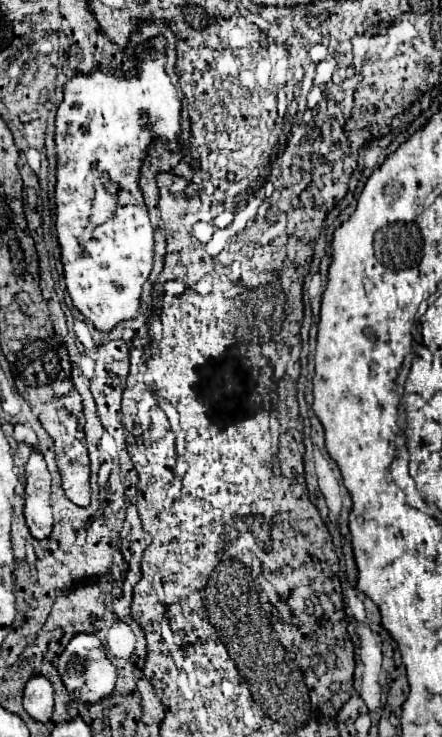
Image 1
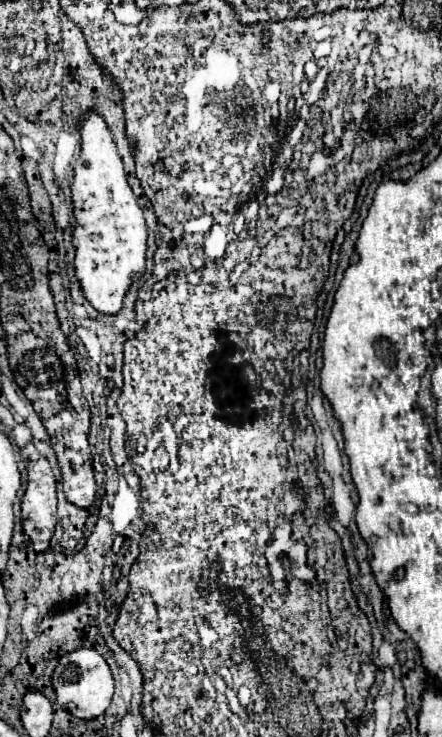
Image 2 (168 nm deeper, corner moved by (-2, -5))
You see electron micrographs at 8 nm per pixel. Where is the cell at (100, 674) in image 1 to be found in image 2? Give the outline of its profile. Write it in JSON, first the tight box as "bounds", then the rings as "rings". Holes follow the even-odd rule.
{"bounds":[51,648,113,720],"rings":[[[79,648],[75,652],[65,654],[53,670],[51,676],[57,702],[79,720],[93,720],[101,716],[113,698],[113,676],[105,662],[105,658],[93,648]]]}

